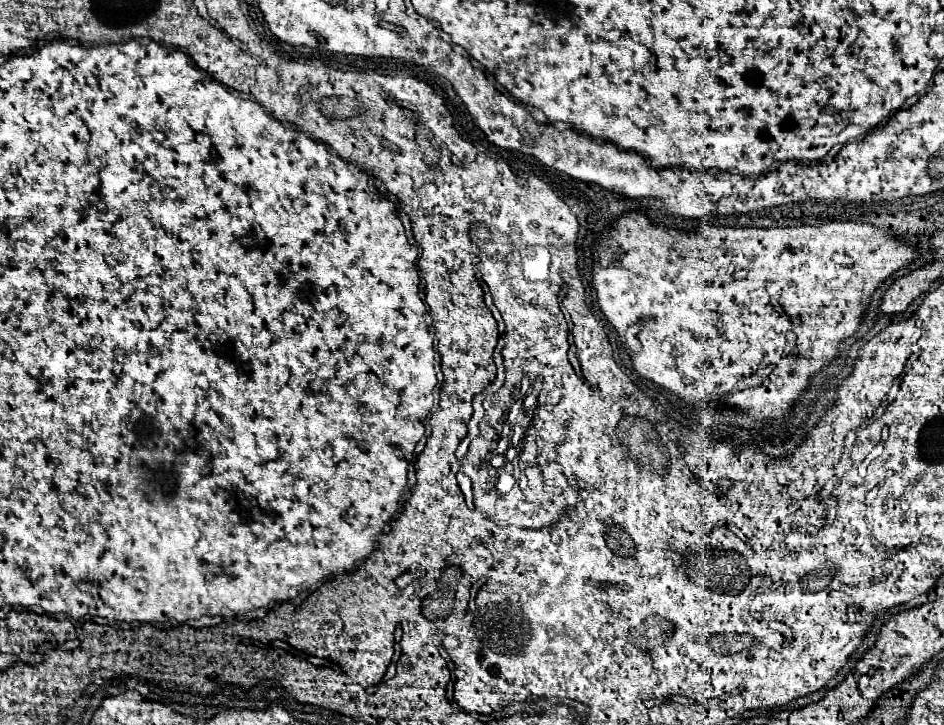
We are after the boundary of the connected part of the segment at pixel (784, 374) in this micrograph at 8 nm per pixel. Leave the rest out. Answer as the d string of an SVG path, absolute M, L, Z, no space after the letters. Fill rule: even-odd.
M631 212L631 214L621 216L615 222L615 226L603 234L603 242L597 248L593 248L592 285L597 294L599 306L601 306L603 314L607 316L607 320L617 328L617 332L625 332L623 335L625 348L633 360L635 370L641 376L645 376L645 378L653 380L655 384L663 386L665 390L677 394L684 403L697 407L698 413L702 412L704 408L713 410L719 404L727 404L727 406L737 406L745 412L751 412L757 420L763 420L763 422L777 420L781 424L787 418L789 406L799 398L801 390L807 386L809 376L819 372L825 364L829 364L835 358L837 344L841 340L845 340L857 332L865 306L867 306L871 294L875 292L875 288L885 278L889 278L895 270L903 268L905 264L909 264L915 258L917 258L915 250L911 246L895 240L893 232L873 232L873 226L859 224L859 222L831 222L831 224L823 224L823 226L799 226L799 228L705 226L697 232L683 232L683 230L653 226L643 214ZM789 330L797 330L797 350L793 354L785 352L787 340L783 336Z

